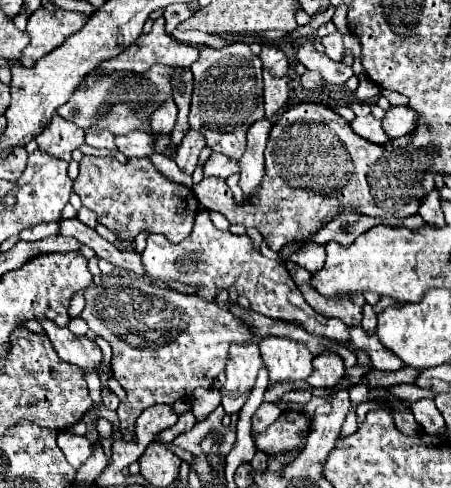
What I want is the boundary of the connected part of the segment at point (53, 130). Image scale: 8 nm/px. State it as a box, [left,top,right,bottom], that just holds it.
[37,113,85,161]

